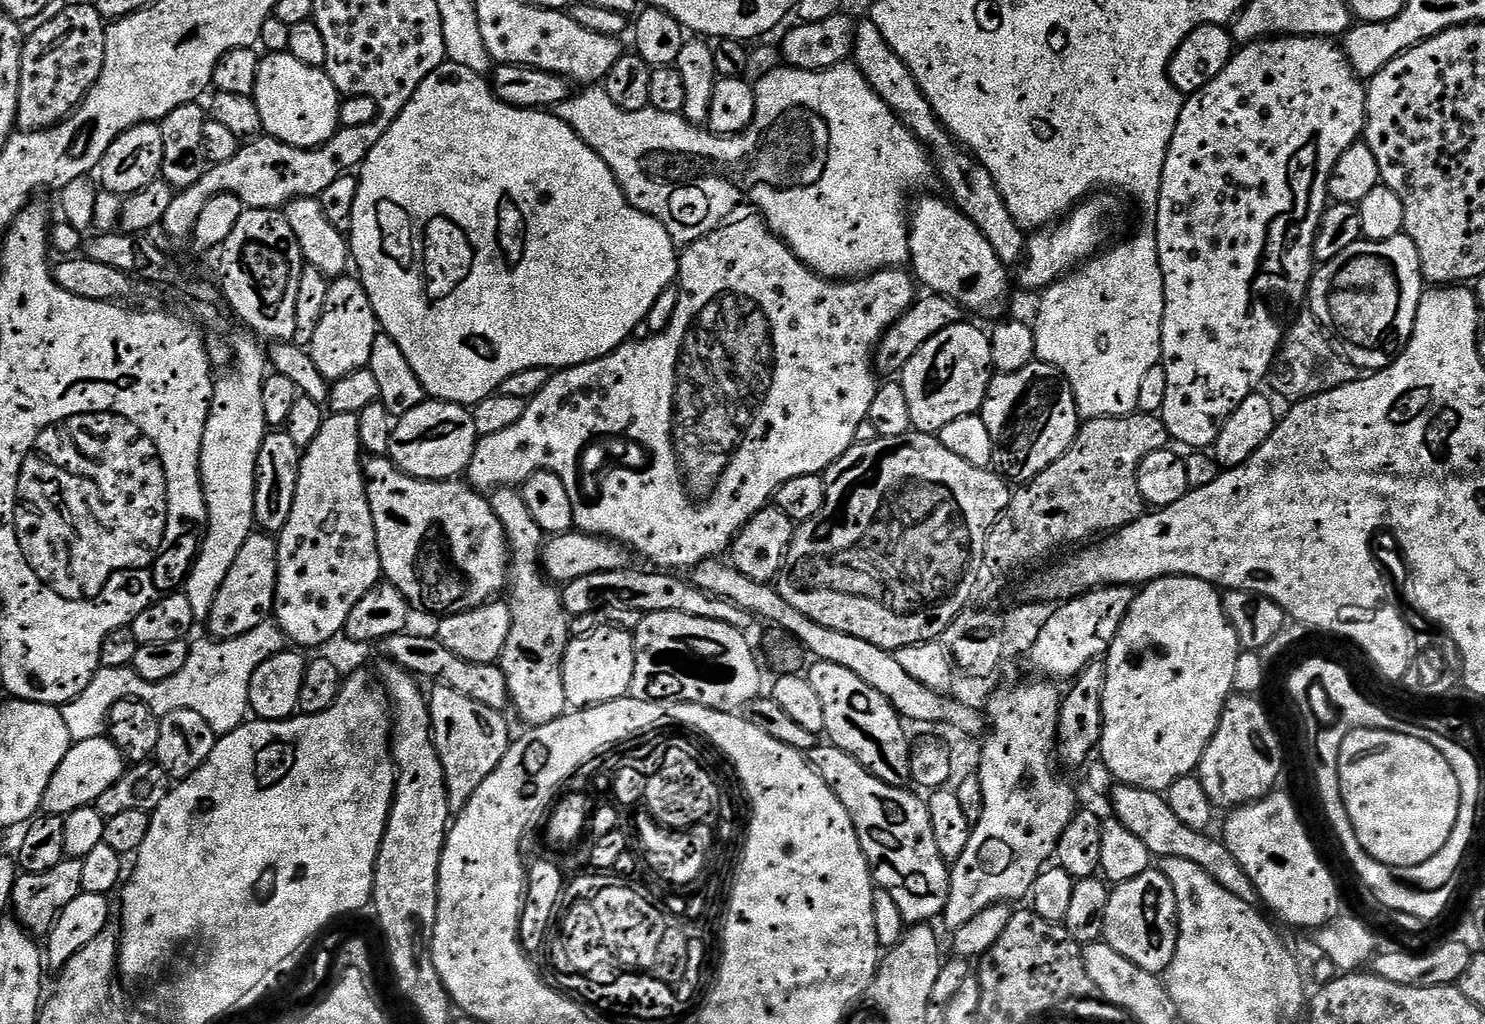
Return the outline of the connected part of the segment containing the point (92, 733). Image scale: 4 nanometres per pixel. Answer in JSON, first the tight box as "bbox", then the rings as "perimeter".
{"bbox":[60,618,285,741],"perimeter":[[[269,618],[238,638],[195,640],[191,641],[186,666],[182,666],[174,678],[166,678],[166,682],[146,682],[146,678],[139,676],[131,666],[101,668],[96,672],[90,686],[86,686],[78,698],[60,708],[73,741],[105,735],[112,708],[123,700],[138,700],[158,717],[174,710],[194,710],[194,714],[202,714],[202,718],[210,722],[217,734],[233,732],[239,724],[245,723],[250,716],[250,678],[254,678],[254,670],[258,670],[266,658],[285,651],[283,629],[275,619]]]}

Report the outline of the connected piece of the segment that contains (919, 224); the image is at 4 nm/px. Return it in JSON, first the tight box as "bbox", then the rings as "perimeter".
{"bbox":[908,196,1009,316],"perimeter":[[[928,196],[925,200],[915,201],[910,212],[910,227],[908,230],[908,254],[910,257],[910,268],[915,279],[921,285],[925,284],[929,293],[944,296],[948,300],[960,305],[965,313],[977,312],[980,316],[1005,315],[1004,303],[1008,300],[1008,272],[1009,269],[994,254],[990,242],[982,238],[982,230],[970,222],[956,209],[956,205],[947,199],[939,200],[936,196]]]}

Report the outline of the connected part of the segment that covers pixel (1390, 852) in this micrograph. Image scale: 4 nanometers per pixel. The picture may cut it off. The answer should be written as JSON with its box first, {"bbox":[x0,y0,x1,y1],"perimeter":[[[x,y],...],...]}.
{"bbox":[1337,728,1460,870],"perimeter":[[[1355,728],[1346,734],[1340,746],[1337,774],[1346,812],[1358,842],[1362,842],[1378,862],[1393,870],[1418,866],[1426,862],[1426,858],[1434,858],[1434,854],[1446,846],[1446,838],[1450,838],[1454,822],[1458,822],[1460,783],[1458,778],[1454,778],[1454,770],[1450,770],[1450,762],[1446,762],[1430,742],[1422,742],[1422,738],[1410,738],[1388,728]]]}

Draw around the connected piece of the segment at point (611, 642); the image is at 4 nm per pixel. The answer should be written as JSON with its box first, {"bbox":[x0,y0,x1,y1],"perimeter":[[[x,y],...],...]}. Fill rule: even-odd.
{"bbox":[562,626,636,709],"perimeter":[[[607,626],[596,628],[585,636],[573,635],[562,662],[562,686],[573,709],[593,708],[595,704],[617,700],[629,695],[634,678],[636,642],[627,628]]]}

